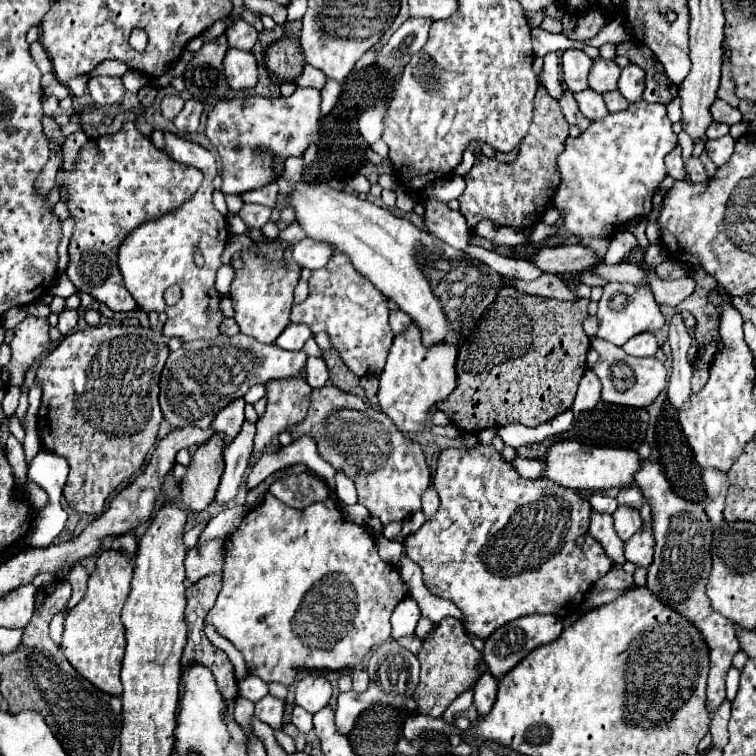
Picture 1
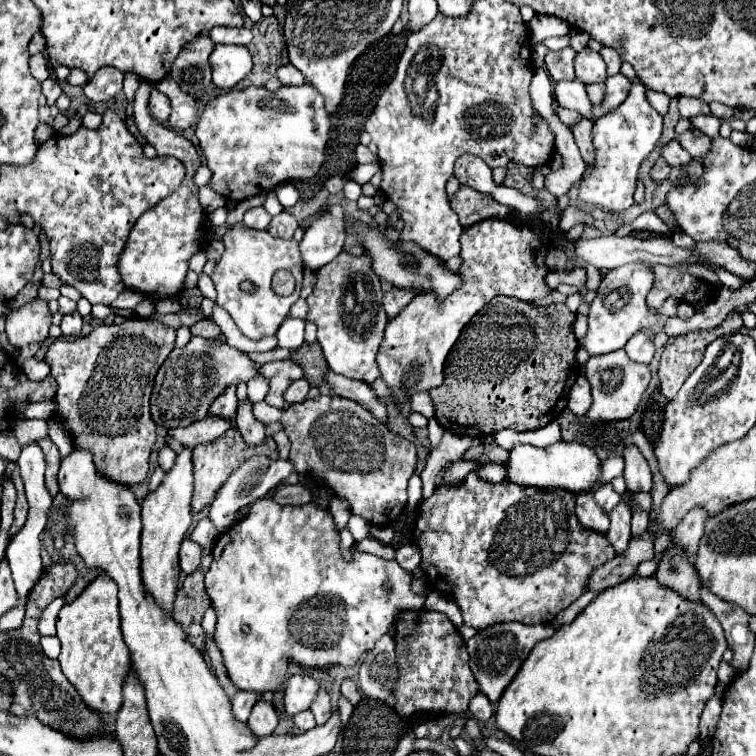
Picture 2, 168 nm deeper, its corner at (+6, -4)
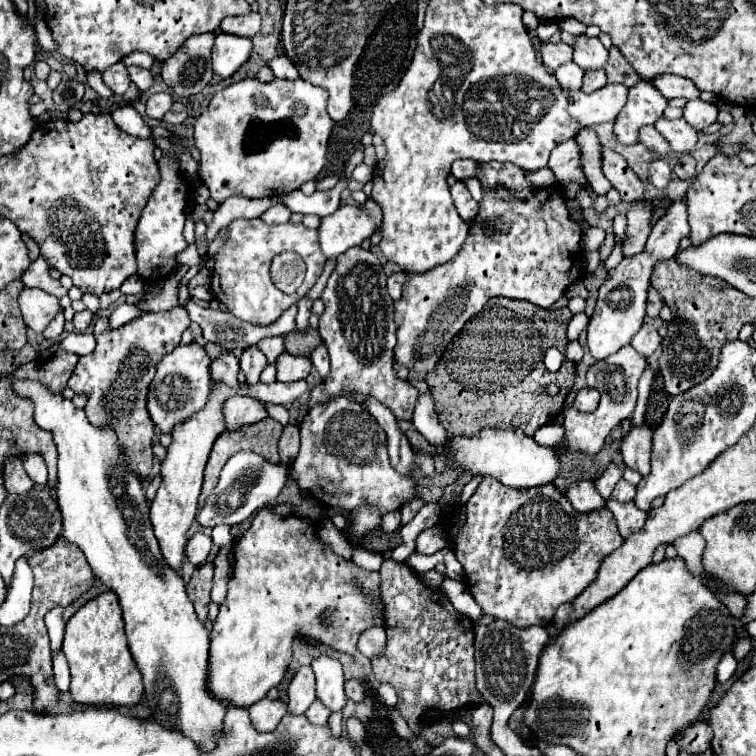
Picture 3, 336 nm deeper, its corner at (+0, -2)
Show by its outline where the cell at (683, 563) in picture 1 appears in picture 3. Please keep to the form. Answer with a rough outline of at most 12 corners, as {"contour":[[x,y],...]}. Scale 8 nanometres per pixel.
{"contour":[[632,427],[622,439],[624,465],[650,473],[652,431]]}

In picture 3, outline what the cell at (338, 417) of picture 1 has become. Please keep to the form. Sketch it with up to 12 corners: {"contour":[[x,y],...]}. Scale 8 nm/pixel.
{"contour":[[334,397],[300,421],[290,477],[346,511],[416,497],[388,437]]}

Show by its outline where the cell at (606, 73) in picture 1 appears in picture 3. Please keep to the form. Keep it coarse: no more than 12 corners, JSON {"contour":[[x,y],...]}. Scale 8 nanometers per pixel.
{"contour":[[580,35],[574,63],[584,71],[604,69],[608,49]]}

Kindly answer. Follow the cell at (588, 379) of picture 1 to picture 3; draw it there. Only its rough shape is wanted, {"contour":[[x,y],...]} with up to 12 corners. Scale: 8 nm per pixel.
{"contour":[[592,387],[576,393],[574,405],[580,411],[594,411],[600,393]]}

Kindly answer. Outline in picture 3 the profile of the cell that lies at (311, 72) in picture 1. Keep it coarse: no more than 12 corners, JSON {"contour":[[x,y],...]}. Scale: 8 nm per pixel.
{"contour":[[286,55],[268,65],[278,79],[294,81],[298,71]]}

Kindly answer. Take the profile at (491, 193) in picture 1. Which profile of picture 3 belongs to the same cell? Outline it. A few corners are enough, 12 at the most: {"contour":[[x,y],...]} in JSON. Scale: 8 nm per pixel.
{"contour":[[462,181],[450,187],[460,217],[470,223],[478,203]]}

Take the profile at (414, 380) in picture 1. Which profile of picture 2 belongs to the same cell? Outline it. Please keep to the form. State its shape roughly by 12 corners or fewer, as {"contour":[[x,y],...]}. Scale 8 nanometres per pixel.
{"contour":[[530,225],[464,229],[462,285],[386,325],[376,361],[400,407],[442,385],[446,355],[492,297],[534,303],[550,245]]}

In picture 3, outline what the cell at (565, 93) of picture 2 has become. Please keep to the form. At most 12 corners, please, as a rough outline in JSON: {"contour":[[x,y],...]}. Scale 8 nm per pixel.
{"contour":[[574,61],[556,75],[562,89],[580,91],[584,71]]}

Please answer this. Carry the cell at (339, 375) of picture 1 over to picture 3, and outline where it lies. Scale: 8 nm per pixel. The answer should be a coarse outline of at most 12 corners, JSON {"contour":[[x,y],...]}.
{"contour":[[290,331],[284,335],[290,355],[310,357],[322,343],[318,331]]}

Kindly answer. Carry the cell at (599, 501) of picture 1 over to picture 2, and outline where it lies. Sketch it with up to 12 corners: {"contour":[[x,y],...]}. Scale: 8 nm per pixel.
{"contour":[[600,485],[594,499],[604,511],[612,511],[622,501],[612,485]]}

